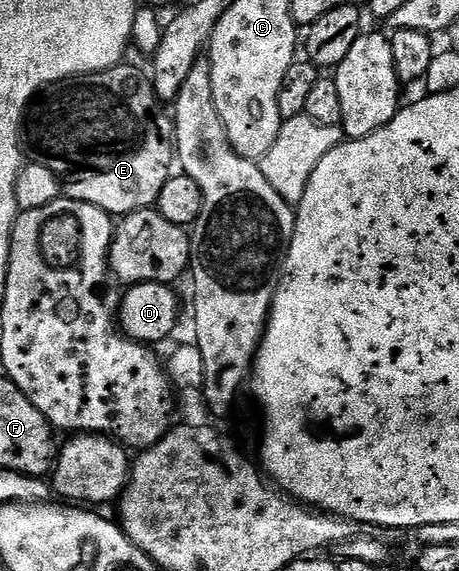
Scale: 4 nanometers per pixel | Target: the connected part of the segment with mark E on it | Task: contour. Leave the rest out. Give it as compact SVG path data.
M128 64L100 70L97 74L79 74L45 87L25 111L23 150L28 161L43 164L43 168L55 172L64 197L95 204L95 208L103 208L114 216L156 207L163 184L167 184L175 170L173 119L153 90L150 75Z

